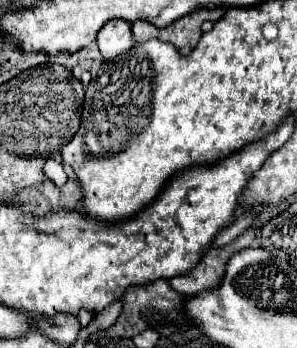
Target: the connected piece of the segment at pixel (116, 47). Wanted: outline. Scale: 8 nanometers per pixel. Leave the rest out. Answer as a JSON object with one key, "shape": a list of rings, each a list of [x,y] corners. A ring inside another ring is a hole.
{"shape":[[[111,19],[97,35],[99,51],[105,61],[115,59],[117,55],[129,51],[133,47],[133,35],[131,35],[131,23],[125,23],[125,19]]]}

